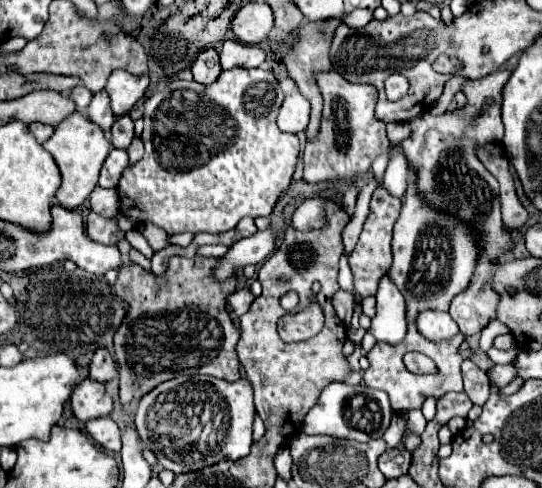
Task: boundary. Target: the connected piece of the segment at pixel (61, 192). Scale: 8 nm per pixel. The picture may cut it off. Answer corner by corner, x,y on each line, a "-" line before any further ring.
74,111
62,123
58,123
54,135
42,147
54,157
54,161
62,173
62,185
56,193
58,203
64,205
66,209
78,209
86,201
86,197
92,193
92,189
96,187
100,167
102,167
104,159
108,157
112,143
106,139
104,131
94,121
90,121
88,117

